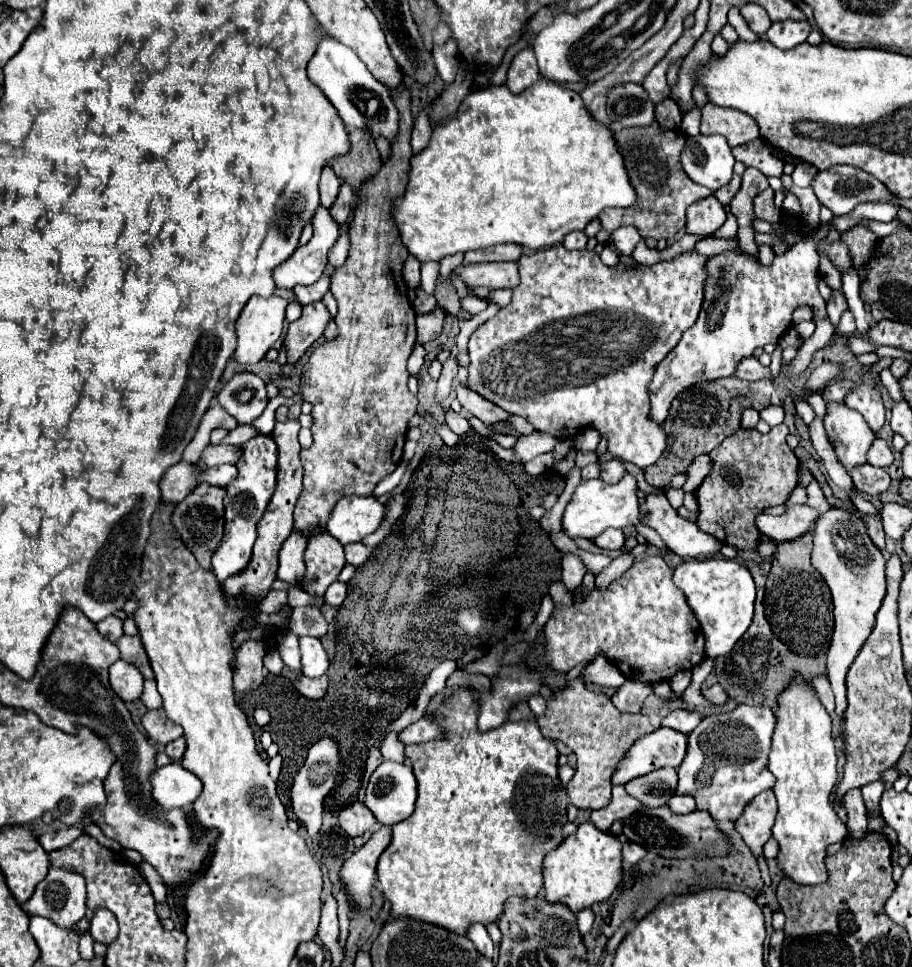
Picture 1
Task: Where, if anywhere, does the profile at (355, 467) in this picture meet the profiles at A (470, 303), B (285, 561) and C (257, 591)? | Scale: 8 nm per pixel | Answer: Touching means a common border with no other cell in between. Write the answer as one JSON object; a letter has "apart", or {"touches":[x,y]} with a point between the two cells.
{"A":"apart","B":{"touches":[301,533]},"C":{"touches":[301,487]}}

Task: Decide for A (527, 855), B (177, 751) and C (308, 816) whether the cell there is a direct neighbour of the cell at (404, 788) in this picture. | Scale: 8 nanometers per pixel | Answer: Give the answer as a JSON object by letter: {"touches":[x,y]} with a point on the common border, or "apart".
{"A":{"touches":[417,793]},"B":"apart","C":"apart"}

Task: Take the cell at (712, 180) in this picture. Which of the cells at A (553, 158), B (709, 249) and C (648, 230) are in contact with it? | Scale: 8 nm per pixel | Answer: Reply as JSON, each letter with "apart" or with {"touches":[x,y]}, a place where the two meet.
{"A":"apart","B":"apart","C":{"touches":[686,173]}}

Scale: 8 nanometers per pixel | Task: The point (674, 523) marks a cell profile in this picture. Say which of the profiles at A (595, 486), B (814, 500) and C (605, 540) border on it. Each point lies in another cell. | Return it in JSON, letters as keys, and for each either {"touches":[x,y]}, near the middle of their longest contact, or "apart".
{"A":{"touches":[652,528]},"B":"apart","C":"apart"}

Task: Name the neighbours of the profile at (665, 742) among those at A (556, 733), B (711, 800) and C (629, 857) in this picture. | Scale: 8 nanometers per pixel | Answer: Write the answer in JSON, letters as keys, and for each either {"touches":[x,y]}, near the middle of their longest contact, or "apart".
{"A":{"touches":[625,754]},"B":{"touches":[686,751]},"C":"apart"}

